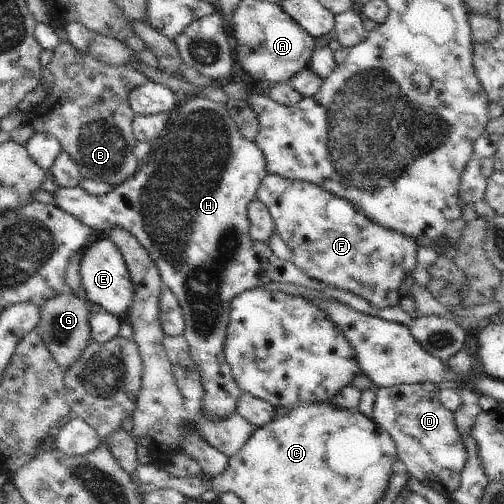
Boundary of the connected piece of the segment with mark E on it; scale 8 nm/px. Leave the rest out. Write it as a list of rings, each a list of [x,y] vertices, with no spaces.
[[[99,234],[82,254],[79,273],[83,297],[90,304],[99,304],[104,311],[124,319],[132,304],[134,287],[122,253],[107,234]]]

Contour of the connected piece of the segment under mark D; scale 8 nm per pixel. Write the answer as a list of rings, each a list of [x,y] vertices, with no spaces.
[[[431,382],[379,387],[375,392],[373,420],[392,437],[397,450],[397,458],[406,464],[408,473],[424,486],[451,498],[451,494],[461,485],[461,471],[465,467],[468,453],[458,432],[454,413],[448,410],[438,398],[441,388],[442,386]]]

